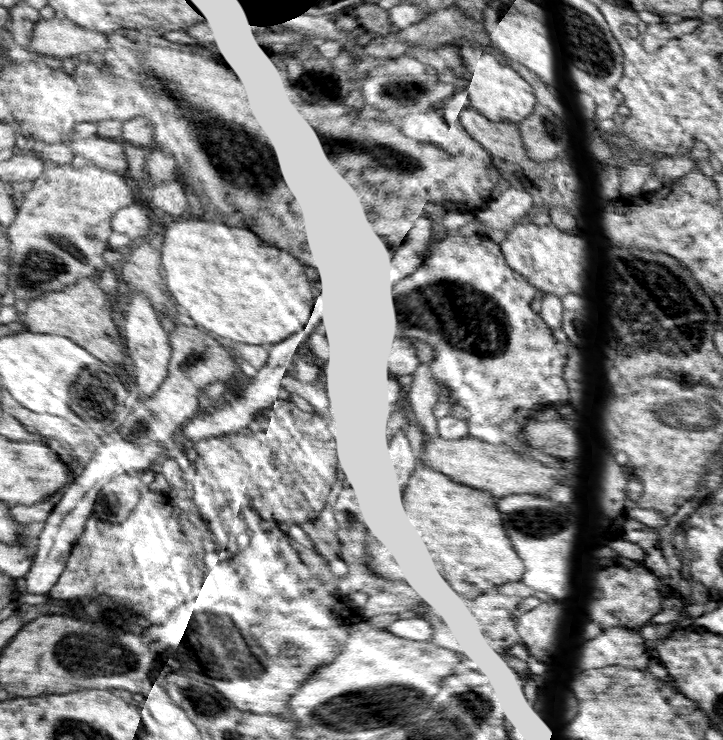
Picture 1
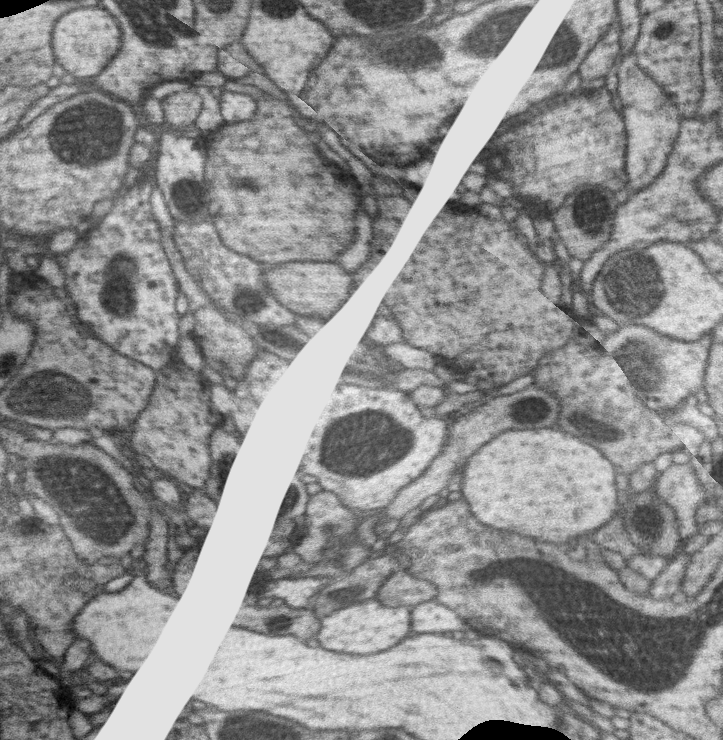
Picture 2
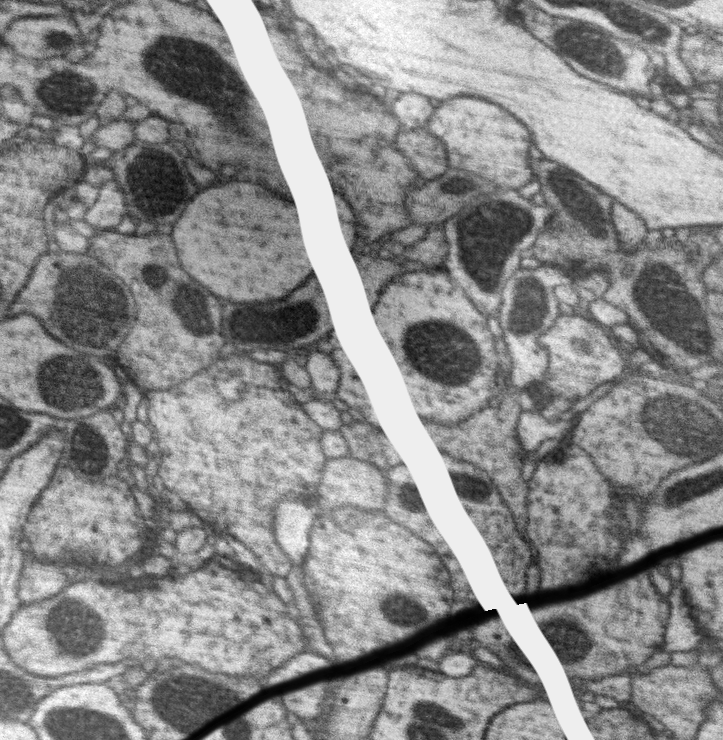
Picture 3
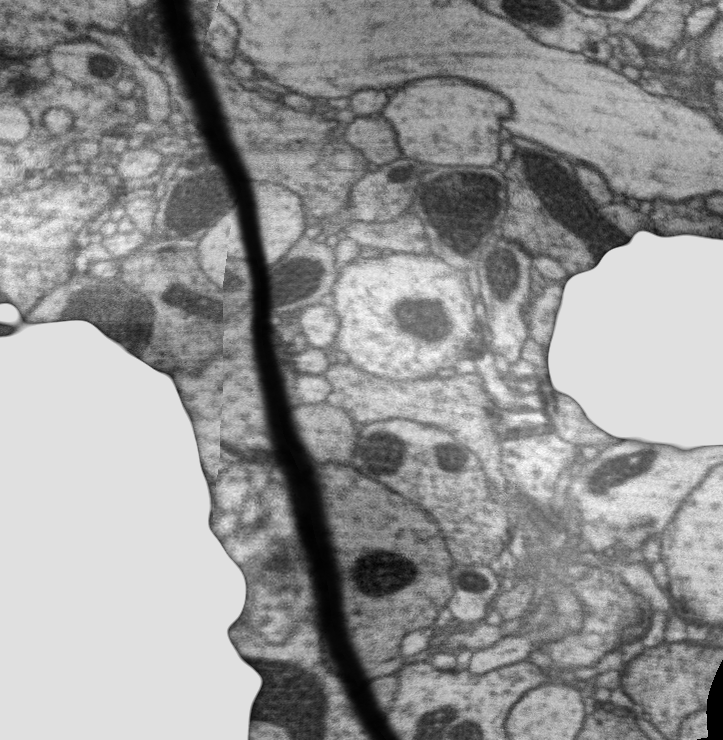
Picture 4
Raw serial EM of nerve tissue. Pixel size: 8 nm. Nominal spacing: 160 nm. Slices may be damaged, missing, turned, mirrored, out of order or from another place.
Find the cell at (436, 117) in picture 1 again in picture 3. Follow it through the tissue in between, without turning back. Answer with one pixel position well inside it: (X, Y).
(413, 112)

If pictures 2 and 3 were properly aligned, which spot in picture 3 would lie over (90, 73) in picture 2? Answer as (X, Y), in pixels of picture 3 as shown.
(531, 705)

